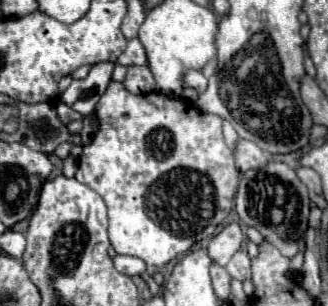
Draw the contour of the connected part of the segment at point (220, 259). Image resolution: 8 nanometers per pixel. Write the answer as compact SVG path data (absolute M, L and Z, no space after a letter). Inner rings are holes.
M237 223L227 225L207 245L207 253L209 253L211 261L217 265L227 265L229 259L243 247L243 239L245 239L245 235Z

